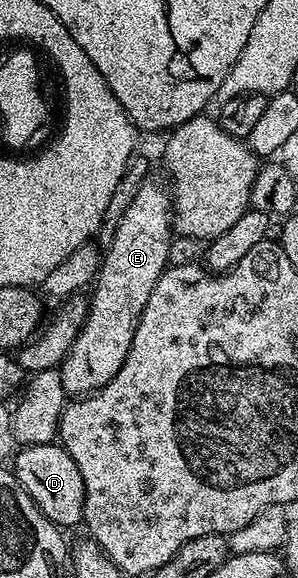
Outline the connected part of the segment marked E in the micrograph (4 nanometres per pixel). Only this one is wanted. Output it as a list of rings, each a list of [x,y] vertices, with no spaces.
[[[155,179],[144,181],[130,207],[126,207],[126,215],[117,223],[112,244],[103,254],[99,274],[90,289],[86,323],[78,339],[74,339],[74,347],[70,347],[66,359],[58,366],[62,387],[69,398],[86,397],[106,387],[118,375],[122,363],[126,363],[146,299],[150,299],[154,283],[169,268],[173,236],[174,206],[169,186],[159,185]]]

